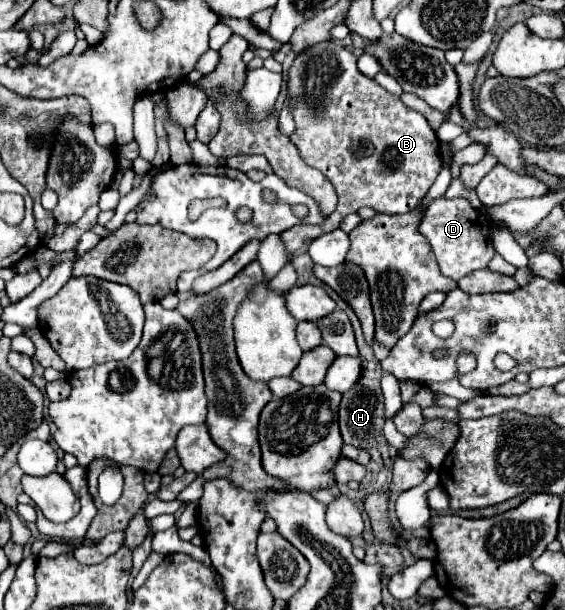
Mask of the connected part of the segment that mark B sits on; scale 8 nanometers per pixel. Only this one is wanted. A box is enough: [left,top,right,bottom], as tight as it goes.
[281,40,441,258]

